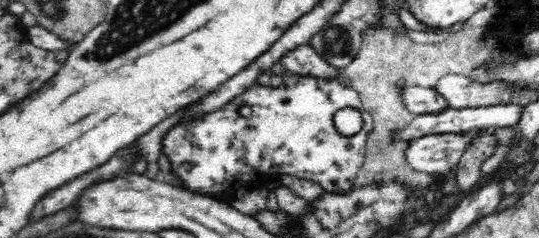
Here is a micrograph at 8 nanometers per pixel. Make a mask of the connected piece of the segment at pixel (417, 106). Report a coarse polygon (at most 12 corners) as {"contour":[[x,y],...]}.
{"contour":[[406,87],[405,106],[417,115],[447,110],[434,88]]}

